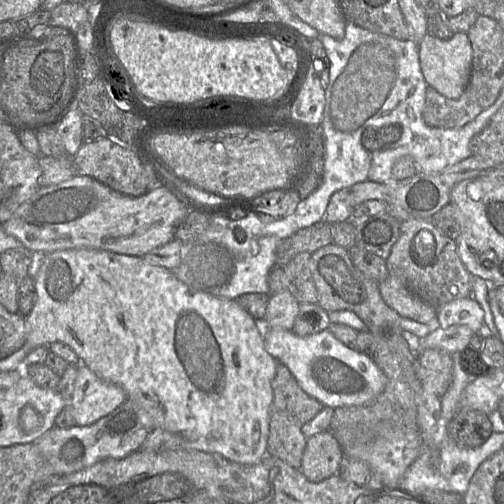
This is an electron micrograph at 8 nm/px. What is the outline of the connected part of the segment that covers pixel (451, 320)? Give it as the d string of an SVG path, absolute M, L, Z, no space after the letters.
M472 296L456 299L437 311L437 323L442 328L465 325L476 333L484 326L484 311Z

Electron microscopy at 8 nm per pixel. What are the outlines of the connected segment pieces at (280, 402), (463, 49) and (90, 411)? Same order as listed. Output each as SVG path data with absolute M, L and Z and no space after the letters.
M277 363L272 389L273 400L269 411L267 455L278 458L295 469L300 469L308 439L302 433L302 427L321 411L323 405L298 385L292 373L282 363Z
M427 33L418 47L420 67L427 85L449 99L459 98L469 83L472 68L473 51L467 33L455 33L447 40Z
M84 364L77 368L72 398L68 403L74 410L76 425L91 425L127 400L121 386L99 378Z

